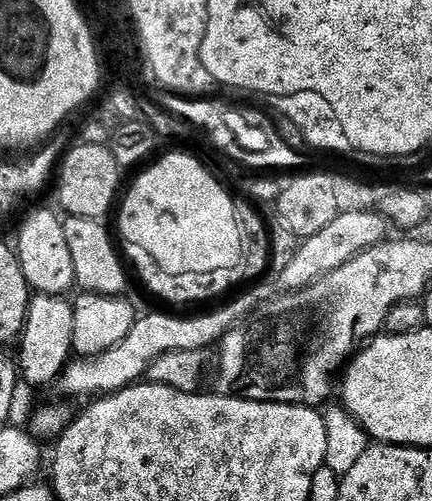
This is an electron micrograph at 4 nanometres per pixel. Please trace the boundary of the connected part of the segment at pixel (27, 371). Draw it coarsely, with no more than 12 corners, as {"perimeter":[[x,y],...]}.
{"perimeter":[[37,293],[19,347],[19,377],[54,384],[73,353],[73,301]]}

